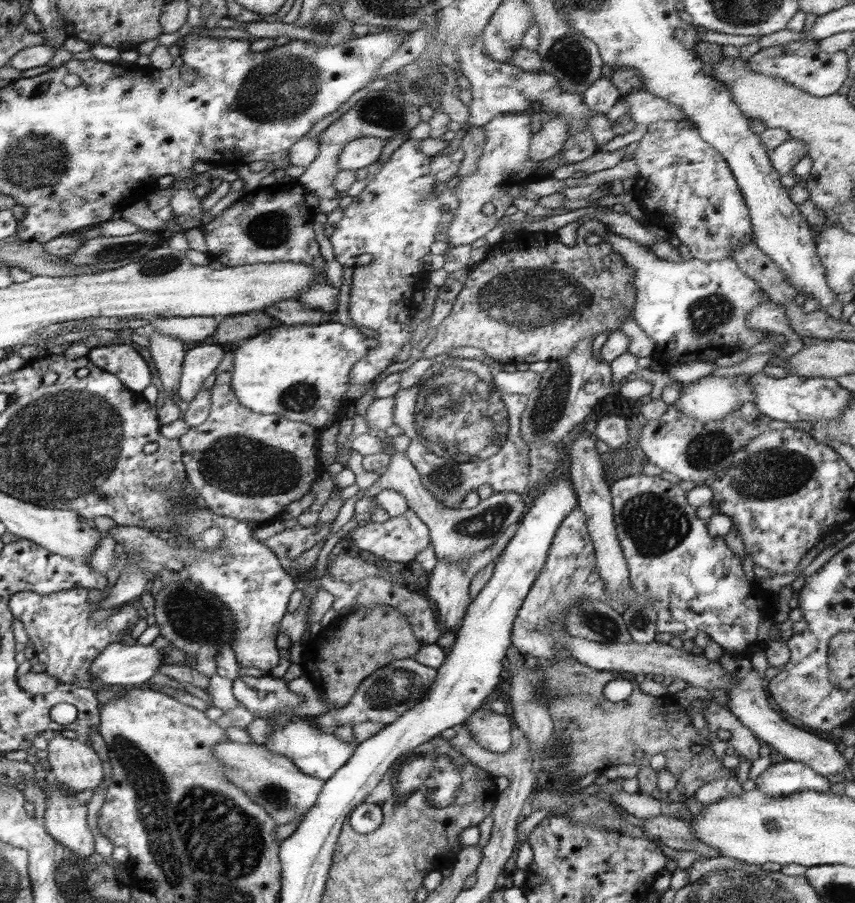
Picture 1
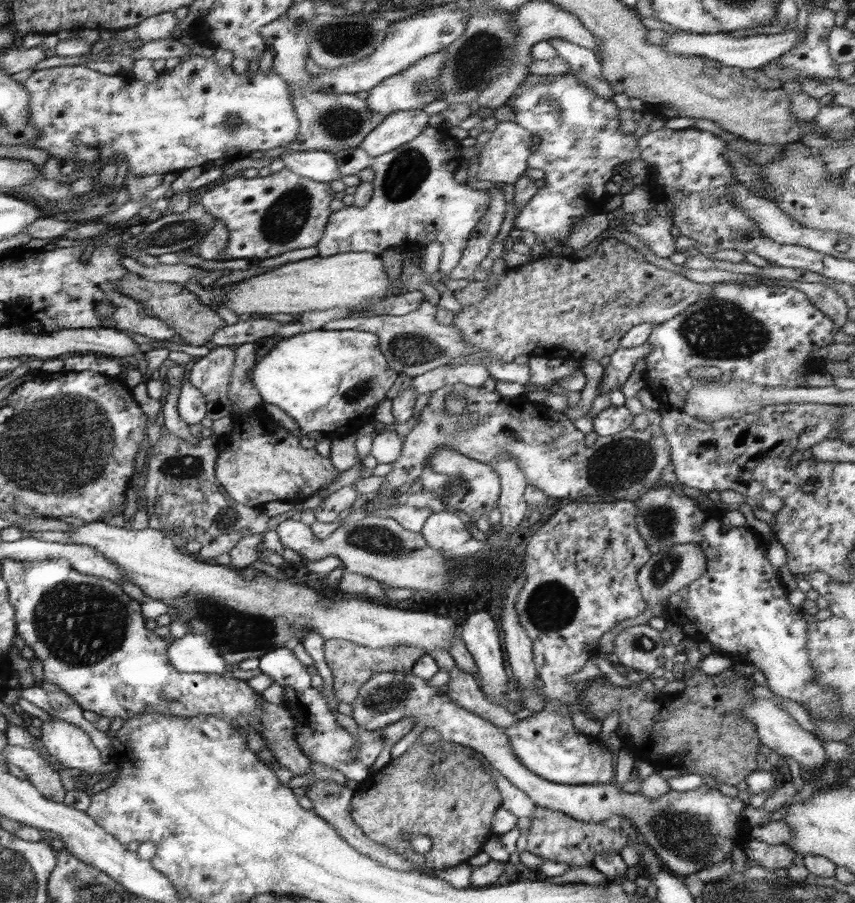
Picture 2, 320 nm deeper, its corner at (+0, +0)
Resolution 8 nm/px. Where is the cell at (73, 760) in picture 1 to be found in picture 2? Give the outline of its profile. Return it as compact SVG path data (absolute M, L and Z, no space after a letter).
M60 719L44 720L40 732L40 740L47 751L66 768L84 770L88 776L99 772L109 773L119 768L113 762L102 762L100 750L94 747L90 736L74 724Z

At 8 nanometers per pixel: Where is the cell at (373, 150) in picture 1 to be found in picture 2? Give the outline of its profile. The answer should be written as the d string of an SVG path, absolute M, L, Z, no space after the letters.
M424 110L393 112L362 140L360 148L372 158L383 156L416 139L429 126L428 121Z

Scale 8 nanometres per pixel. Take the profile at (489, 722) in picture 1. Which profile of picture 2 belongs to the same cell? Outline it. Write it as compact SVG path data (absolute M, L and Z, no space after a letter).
M555 700L547 702L544 710L536 712L532 716L518 721L516 725L503 730L508 735L509 744L520 759L520 762L528 767L528 770L538 776L556 784L567 785L588 785L588 784L608 784L614 781L615 768L614 754L603 749L596 737L582 734L574 727L570 707L566 704L558 703Z

